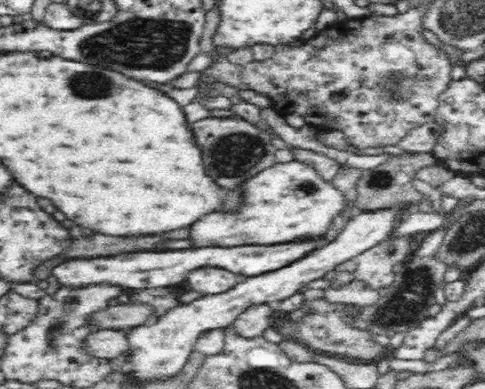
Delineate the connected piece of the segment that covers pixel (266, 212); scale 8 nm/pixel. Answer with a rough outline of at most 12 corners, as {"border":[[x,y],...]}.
{"border":[[275,163],[197,246],[324,238],[351,202],[319,171]]}

